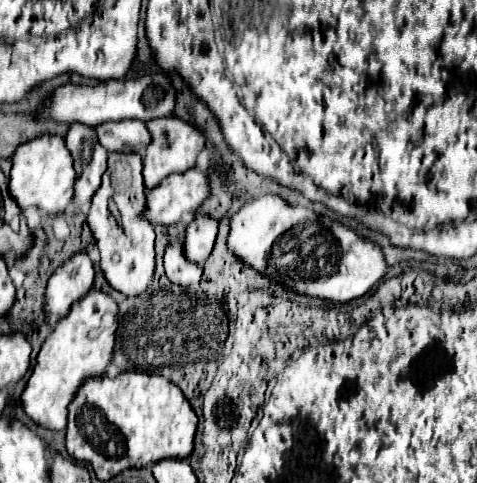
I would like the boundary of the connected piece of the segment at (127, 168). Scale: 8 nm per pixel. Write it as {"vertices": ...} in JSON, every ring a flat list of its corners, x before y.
{"vertices":[[109,154,107,176,91,198,87,224,99,248,99,268,113,290,133,298,143,294,153,280,155,270,155,232,153,226,139,214,145,208,143,162,137,154]]}

